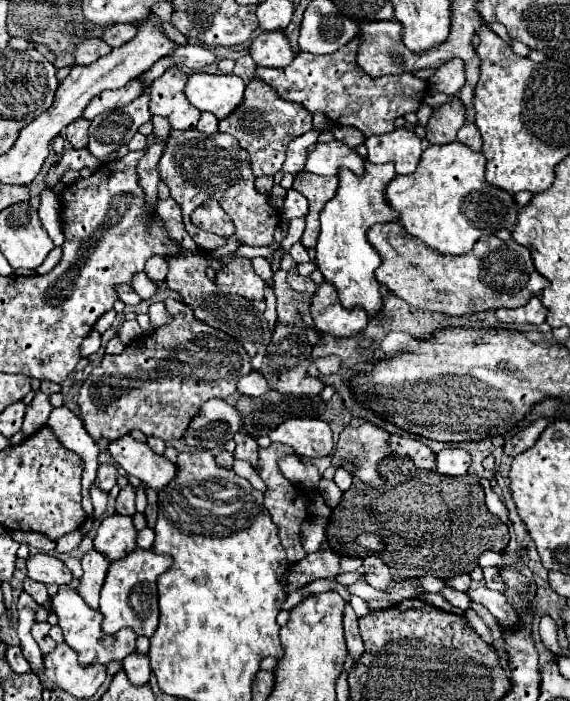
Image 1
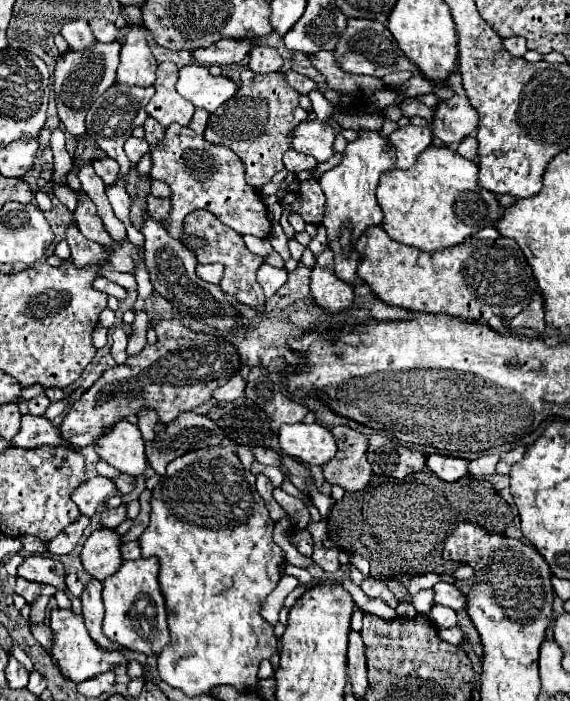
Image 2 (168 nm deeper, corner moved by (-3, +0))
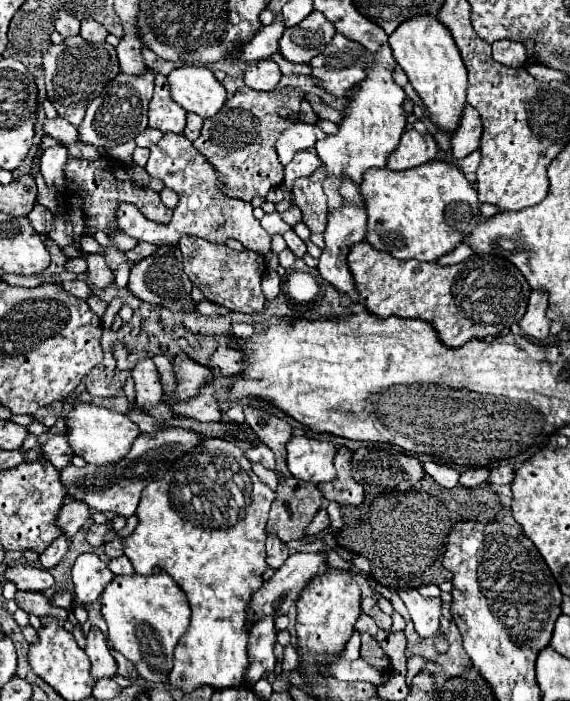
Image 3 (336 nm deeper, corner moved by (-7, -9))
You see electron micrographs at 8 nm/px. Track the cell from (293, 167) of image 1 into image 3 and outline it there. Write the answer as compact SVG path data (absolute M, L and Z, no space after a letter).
M303 151L303 153L297 153L295 159L285 167L285 181L283 183L291 193L291 205L293 205L293 183L295 183L295 179L315 173L319 169L319 165L321 165L321 161L315 155L315 151Z

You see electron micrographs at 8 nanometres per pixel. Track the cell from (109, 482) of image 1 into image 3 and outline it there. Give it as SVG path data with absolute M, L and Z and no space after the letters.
M67 501L61 511L59 511L59 527L65 531L65 535L73 537L77 531L81 531L83 525L87 525L91 521L91 509L87 509L87 505L83 505L81 501Z

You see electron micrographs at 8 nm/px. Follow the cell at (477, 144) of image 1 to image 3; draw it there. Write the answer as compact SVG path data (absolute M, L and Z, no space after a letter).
M477 149L477 151L469 153L465 159L461 159L461 171L463 171L467 177L471 177L471 175L477 171L477 167L479 167L479 157L481 157L481 153L479 153L479 149Z

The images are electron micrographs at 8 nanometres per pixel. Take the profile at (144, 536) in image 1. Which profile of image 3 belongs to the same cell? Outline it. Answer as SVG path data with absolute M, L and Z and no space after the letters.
M125 555L111 559L107 565L109 565L109 569L111 569L115 575L133 575L133 573L135 573L131 561L129 561Z

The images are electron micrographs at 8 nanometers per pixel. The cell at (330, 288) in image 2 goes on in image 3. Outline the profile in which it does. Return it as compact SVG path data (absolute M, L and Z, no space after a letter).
M343 177L343 185L339 189L339 193L343 195L345 199L345 205L333 213L329 213L329 223L327 223L327 229L325 229L325 249L321 251L321 257L319 257L319 273L321 277L331 283L339 293L345 293L345 289L355 289L355 281L353 281L353 275L349 271L349 265L347 265L347 253L351 251L351 247L359 241L365 239L365 233L367 233L367 213L359 201L359 191L355 189L353 181Z

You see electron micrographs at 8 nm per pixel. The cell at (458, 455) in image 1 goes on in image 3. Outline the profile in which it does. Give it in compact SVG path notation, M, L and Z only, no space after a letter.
M427 461L427 463L423 463L423 467L425 467L425 473L431 475L445 489L453 489L455 485L459 485L459 477L461 477L459 471L447 467L447 465L439 465L435 461Z

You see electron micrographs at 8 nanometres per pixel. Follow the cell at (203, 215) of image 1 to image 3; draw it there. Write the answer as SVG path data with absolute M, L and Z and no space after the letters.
M183 237L179 241L183 253L183 269L189 279L205 293L205 299L229 309L247 315L261 313L265 309L265 295L261 291L261 277L265 273L263 255L255 251L233 251L227 245L217 245L203 241L199 237Z

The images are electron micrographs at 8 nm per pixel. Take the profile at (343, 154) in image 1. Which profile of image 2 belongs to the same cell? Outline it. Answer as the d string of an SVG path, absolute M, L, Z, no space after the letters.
M309 118L297 124L291 130L291 136L291 148L301 154L311 154L317 162L325 162L333 156L335 130L325 120Z

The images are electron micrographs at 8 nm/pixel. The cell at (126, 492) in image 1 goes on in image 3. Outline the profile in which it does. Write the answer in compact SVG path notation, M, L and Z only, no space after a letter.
M107 521L107 523L103 523L103 525L93 523L93 525L91 525L91 529L89 529L89 533L87 533L87 541L89 541L93 547L103 545L103 543L105 543L105 541L103 541L103 537L105 537L105 533L107 533L111 527L113 527L113 523L111 523L111 521Z

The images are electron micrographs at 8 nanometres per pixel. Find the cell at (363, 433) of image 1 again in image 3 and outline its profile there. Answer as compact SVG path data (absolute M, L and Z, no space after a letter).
M339 447L335 455L337 477L331 483L319 483L323 497L329 501L337 501L339 505L361 505L365 499L365 489L351 477L351 455L353 451L347 447Z

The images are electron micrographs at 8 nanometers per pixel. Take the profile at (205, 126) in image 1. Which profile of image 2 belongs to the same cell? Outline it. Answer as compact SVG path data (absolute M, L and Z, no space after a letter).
M203 108L195 110L195 114L193 114L191 122L189 122L189 128L191 128L191 130L195 130L197 134L203 134L203 128L207 126L207 116L209 116L209 112L207 112L207 110L203 110Z

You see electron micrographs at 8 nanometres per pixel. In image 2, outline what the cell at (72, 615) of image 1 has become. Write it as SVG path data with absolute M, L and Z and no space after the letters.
M51 610L51 616L49 616L49 628L53 632L53 646L51 646L51 658L53 662L59 666L61 674L71 680L71 682L83 682L83 680L89 680L89 678L95 678L111 668L115 668L117 664L121 662L127 662L123 658L121 652L103 652L99 650L99 646L89 638L87 630L85 630L85 624L83 624L83 616L77 616L73 614L71 610Z

